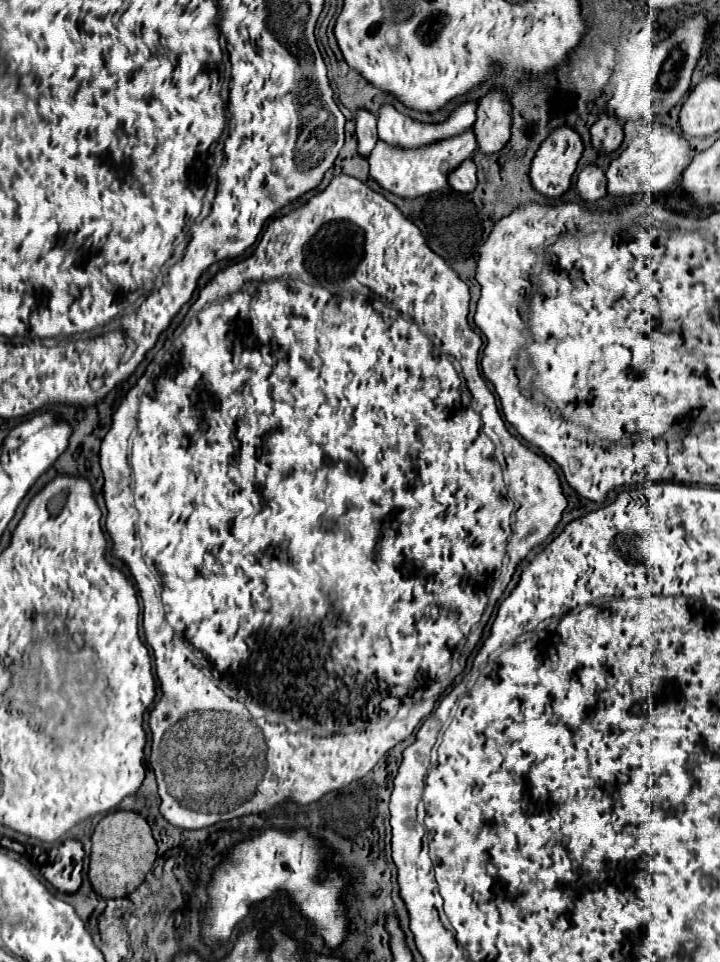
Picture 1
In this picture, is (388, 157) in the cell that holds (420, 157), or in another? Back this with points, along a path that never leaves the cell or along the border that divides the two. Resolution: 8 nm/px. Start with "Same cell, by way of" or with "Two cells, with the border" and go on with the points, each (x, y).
Same cell, by way of (404, 155)

